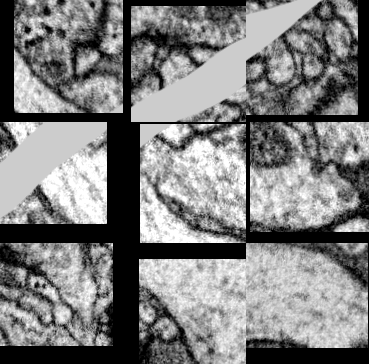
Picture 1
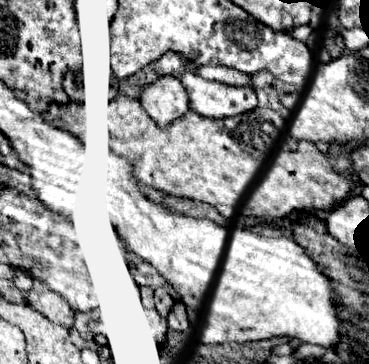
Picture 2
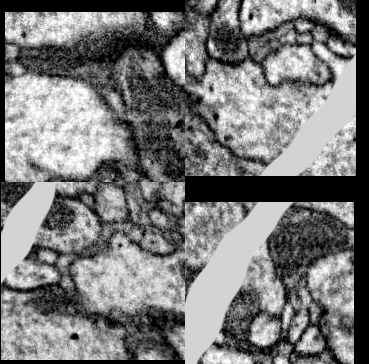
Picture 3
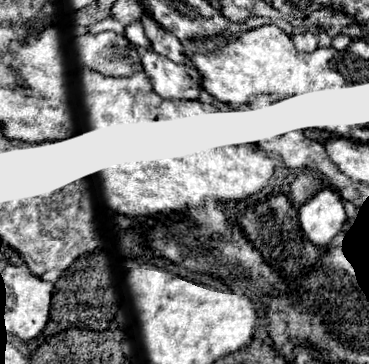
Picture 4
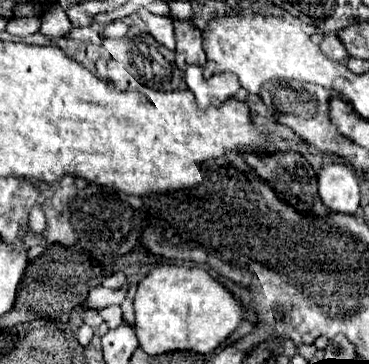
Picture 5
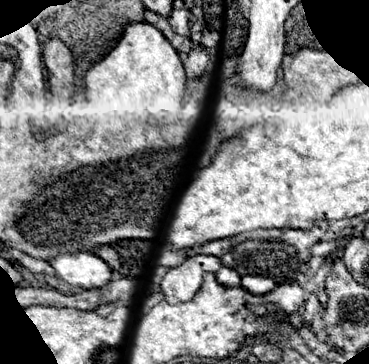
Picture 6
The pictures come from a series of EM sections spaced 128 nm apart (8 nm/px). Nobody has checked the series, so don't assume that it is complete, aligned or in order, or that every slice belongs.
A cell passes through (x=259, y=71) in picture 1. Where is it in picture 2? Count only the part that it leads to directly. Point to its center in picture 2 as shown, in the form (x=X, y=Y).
(x=263, y=79)

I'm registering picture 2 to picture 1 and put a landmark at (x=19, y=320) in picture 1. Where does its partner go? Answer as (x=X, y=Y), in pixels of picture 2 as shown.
(x=26, y=331)

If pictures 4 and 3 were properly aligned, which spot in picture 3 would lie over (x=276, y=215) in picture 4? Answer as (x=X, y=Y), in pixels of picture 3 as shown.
(x=137, y=36)

